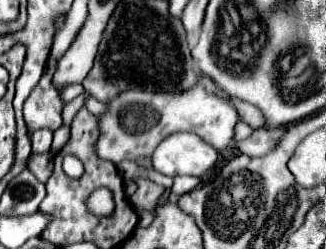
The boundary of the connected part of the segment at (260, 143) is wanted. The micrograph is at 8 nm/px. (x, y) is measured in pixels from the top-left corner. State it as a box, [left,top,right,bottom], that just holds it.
[237,128,283,156]

